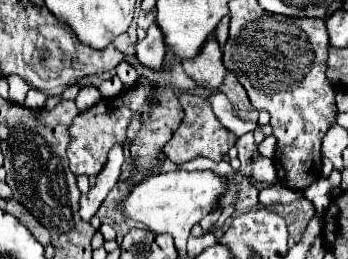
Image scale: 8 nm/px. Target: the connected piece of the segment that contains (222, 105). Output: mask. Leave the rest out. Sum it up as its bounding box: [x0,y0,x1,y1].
[208,91,256,137]

